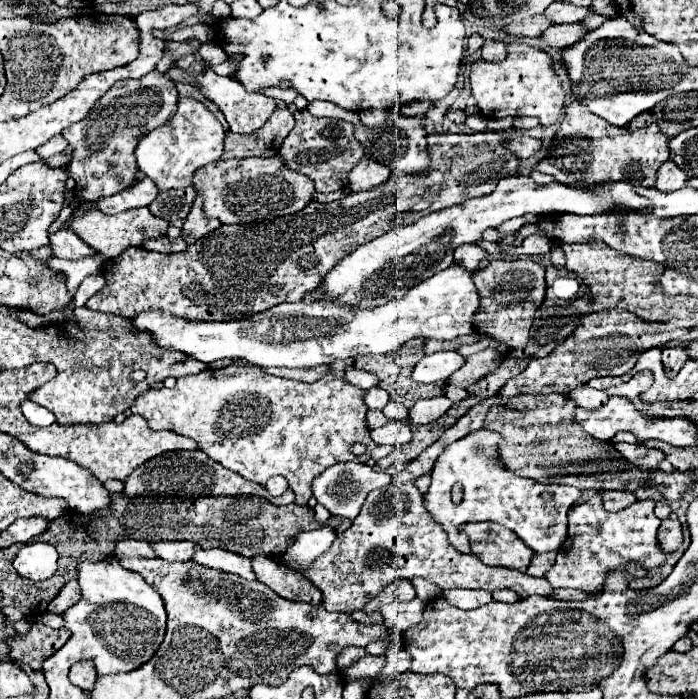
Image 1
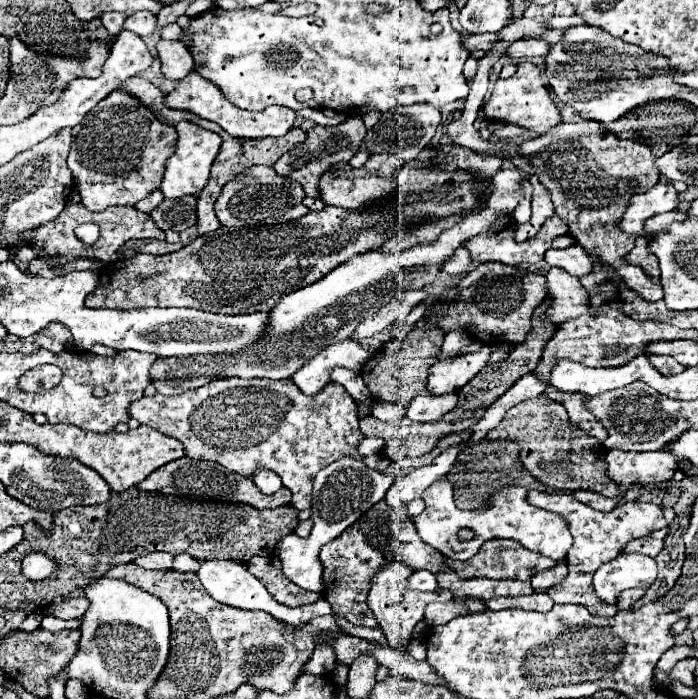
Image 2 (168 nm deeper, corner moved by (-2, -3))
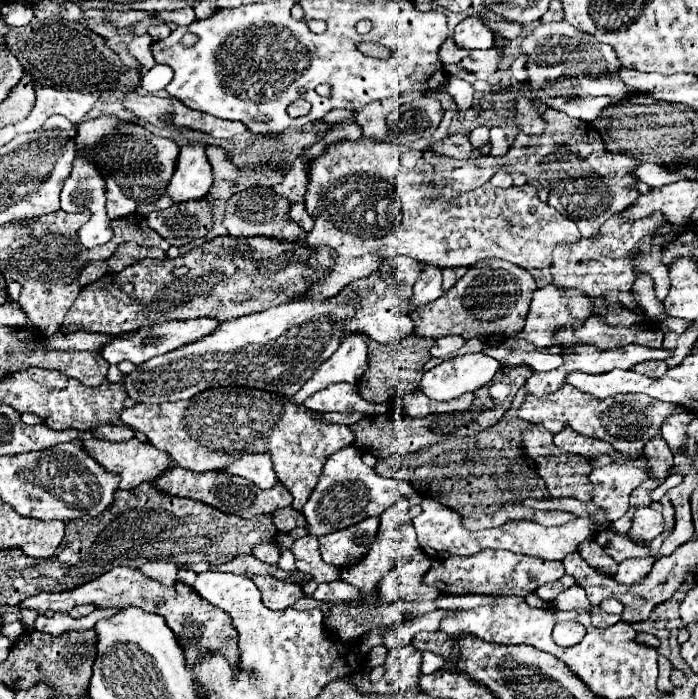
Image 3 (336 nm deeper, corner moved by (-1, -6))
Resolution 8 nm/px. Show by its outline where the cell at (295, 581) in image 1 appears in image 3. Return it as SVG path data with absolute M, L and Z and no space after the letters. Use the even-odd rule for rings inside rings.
M253 576L255 586L263 596L263 604L271 610L291 608L299 598L303 598L303 588L295 582L281 582L275 576Z

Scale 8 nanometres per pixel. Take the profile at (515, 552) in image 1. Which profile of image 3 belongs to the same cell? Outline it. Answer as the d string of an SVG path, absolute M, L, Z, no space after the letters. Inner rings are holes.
M483 550L475 556L455 556L445 560L435 560L425 584L437 586L441 594L515 594L527 596L535 592L541 584L555 582L565 574L561 562L551 562L543 558L533 558L527 554L515 554L509 550Z

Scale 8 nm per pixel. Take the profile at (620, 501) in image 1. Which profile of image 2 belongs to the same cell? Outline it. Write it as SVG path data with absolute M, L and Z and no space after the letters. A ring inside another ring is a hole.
M576 491L574 499L578 499L580 503L584 503L596 511L604 511L604 513L612 511L620 501L620 497L616 497L616 499L614 497L602 497L602 495L592 493L592 491Z

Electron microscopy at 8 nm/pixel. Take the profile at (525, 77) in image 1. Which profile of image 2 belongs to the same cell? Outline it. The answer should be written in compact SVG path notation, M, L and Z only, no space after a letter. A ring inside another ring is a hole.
M520 63L518 71L510 79L496 81L494 93L492 93L490 101L484 105L484 113L490 121L512 123L512 125L524 127L528 131L534 131L536 135L542 135L560 123L560 113L556 109L556 103L552 101L550 91L542 85L540 69L532 63Z

